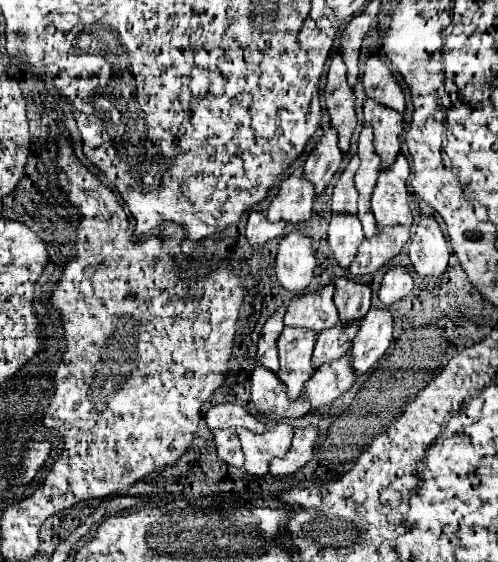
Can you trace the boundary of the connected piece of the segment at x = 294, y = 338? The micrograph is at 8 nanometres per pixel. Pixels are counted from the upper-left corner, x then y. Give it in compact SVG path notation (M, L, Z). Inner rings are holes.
M285 328L279 336L279 378L287 384L287 396L295 400L305 382L313 376L313 348L315 338L309 332L295 332L295 328Z

